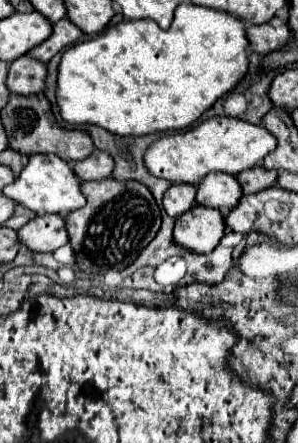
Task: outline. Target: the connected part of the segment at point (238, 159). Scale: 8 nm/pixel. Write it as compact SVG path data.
M223 115L223 117L211 117L189 131L161 137L147 149L145 165L155 177L167 179L171 183L197 185L199 181L203 181L207 173L213 171L225 171L237 175L245 169L261 165L265 155L269 155L275 147L277 139L263 125L253 125L249 121Z

